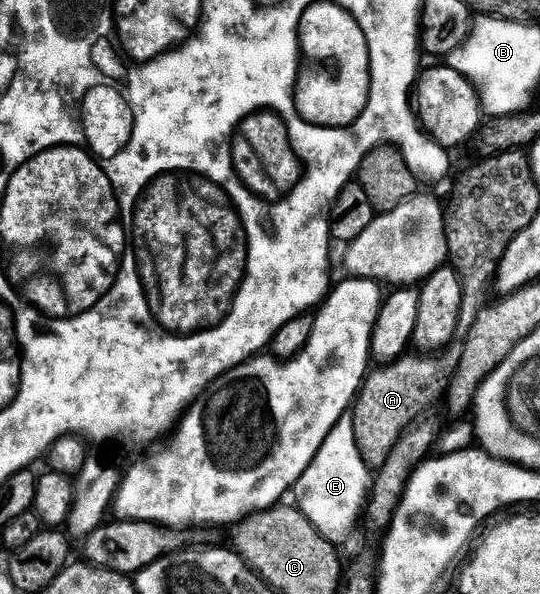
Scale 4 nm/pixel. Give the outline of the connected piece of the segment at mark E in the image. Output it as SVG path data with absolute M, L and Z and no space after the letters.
M348 413L343 415L341 421L330 431L317 457L310 463L309 469L295 483L293 495L296 495L297 505L307 519L314 524L326 540L339 547L350 539L356 525L360 524L372 481L370 468L361 457L359 446L356 443L355 416Z

